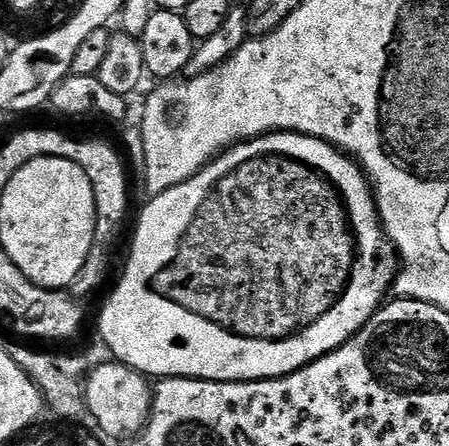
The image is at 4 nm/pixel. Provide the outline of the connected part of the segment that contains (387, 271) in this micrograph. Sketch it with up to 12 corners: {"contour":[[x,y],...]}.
{"contour":[[276,131],[139,215],[97,334],[254,383],[401,266],[367,172]]}

